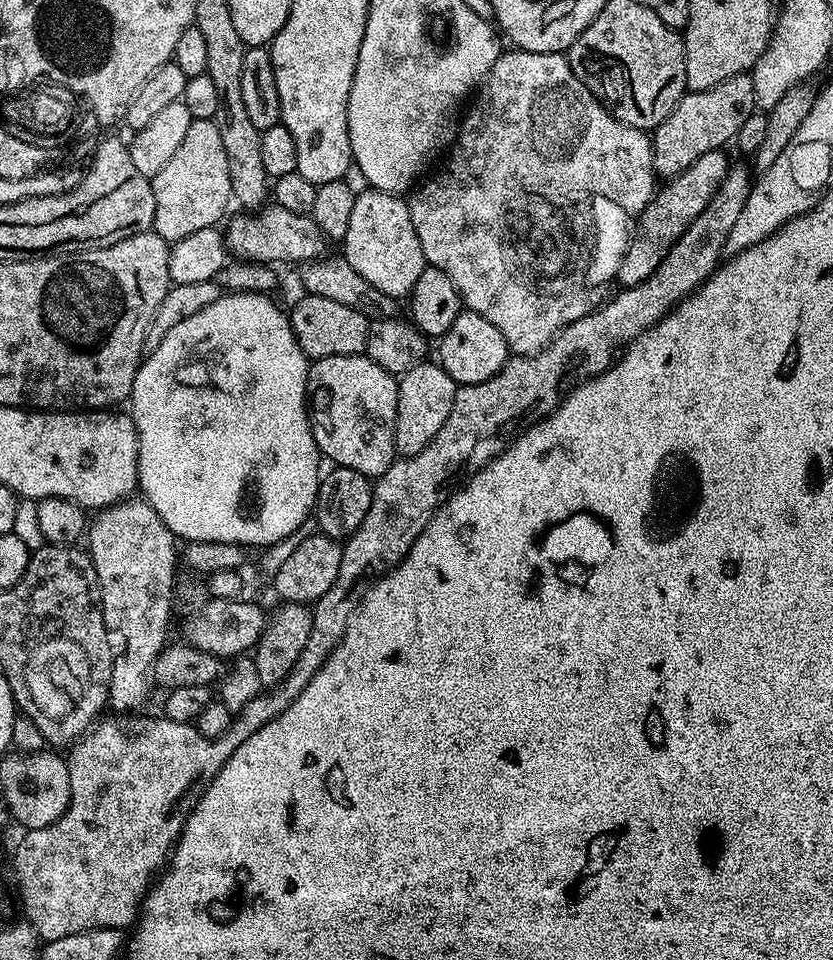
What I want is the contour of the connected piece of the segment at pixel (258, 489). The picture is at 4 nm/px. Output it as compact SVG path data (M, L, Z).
M228 292L222 294L210 306L206 306L206 310L198 310L198 314L193 314L190 318L186 318L186 322L178 322L178 326L174 326L174 330L170 330L170 334L166 334L166 338L162 338L162 342L154 351L147 353L143 357L140 368L136 372L134 378L134 386L132 387L132 395L130 397L130 415L132 421L136 424L136 433L140 439L140 453L138 454L138 462L140 463L141 473L148 474L152 472L152 480L147 478L141 479L138 484L139 491L142 493L143 499L147 500L153 510L158 514L158 518L162 518L162 522L171 530L173 536L183 538L185 541L191 542L197 540L198 542L230 542L231 544L239 544L245 549L257 548L263 550L270 544L277 544L279 540L286 539L287 536L297 535L301 530L300 527L304 524L304 519L313 515L316 506L316 495L320 489L320 478L322 475L322 457L320 449L316 447L314 442L314 434L312 427L308 421L308 365L310 363L309 357L304 355L303 350L298 346L298 338L292 329L292 321L289 313L284 312L278 305L272 301L271 295L262 292Z

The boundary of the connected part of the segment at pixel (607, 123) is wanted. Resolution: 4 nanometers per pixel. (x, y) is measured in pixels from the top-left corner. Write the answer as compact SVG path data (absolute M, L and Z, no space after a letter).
M501 51L490 74L484 83L479 85L478 95L475 97L476 105L472 109L469 107L463 113L458 135L447 153L449 156L444 169L437 176L430 177L429 175L407 197L407 201L410 222L414 222L414 234L418 234L418 242L422 242L422 254L425 261L431 267L442 270L442 274L446 274L446 278L454 282L460 295L461 305L467 311L482 314L486 322L491 322L500 331L502 338L506 338L509 353L518 356L535 356L536 353L548 347L552 339L565 326L578 322L597 305L598 299L596 300L594 296L595 289L586 278L593 245L593 227L588 215L588 207L593 197L604 192L604 132L612 132L612 136L616 136L616 144L636 144L636 128L632 128L629 124L621 124L612 115L602 101L581 82L578 74L574 74L564 52L511 51Z

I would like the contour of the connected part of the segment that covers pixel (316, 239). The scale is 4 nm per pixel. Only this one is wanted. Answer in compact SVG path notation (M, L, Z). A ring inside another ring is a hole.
M275 202L261 207L255 214L240 214L227 221L224 242L233 257L244 262L271 265L272 260L285 260L288 264L303 266L310 260L319 260L325 255L326 237L318 230L311 215L294 214L282 210Z

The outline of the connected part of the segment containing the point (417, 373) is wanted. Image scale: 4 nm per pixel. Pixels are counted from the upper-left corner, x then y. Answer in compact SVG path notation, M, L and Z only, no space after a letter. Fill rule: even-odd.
M422 362L402 373L398 380L398 410L394 426L394 442L396 455L413 456L418 450L426 450L426 446L442 430L446 418L450 418L450 410L454 406L457 383L446 374L439 363Z

